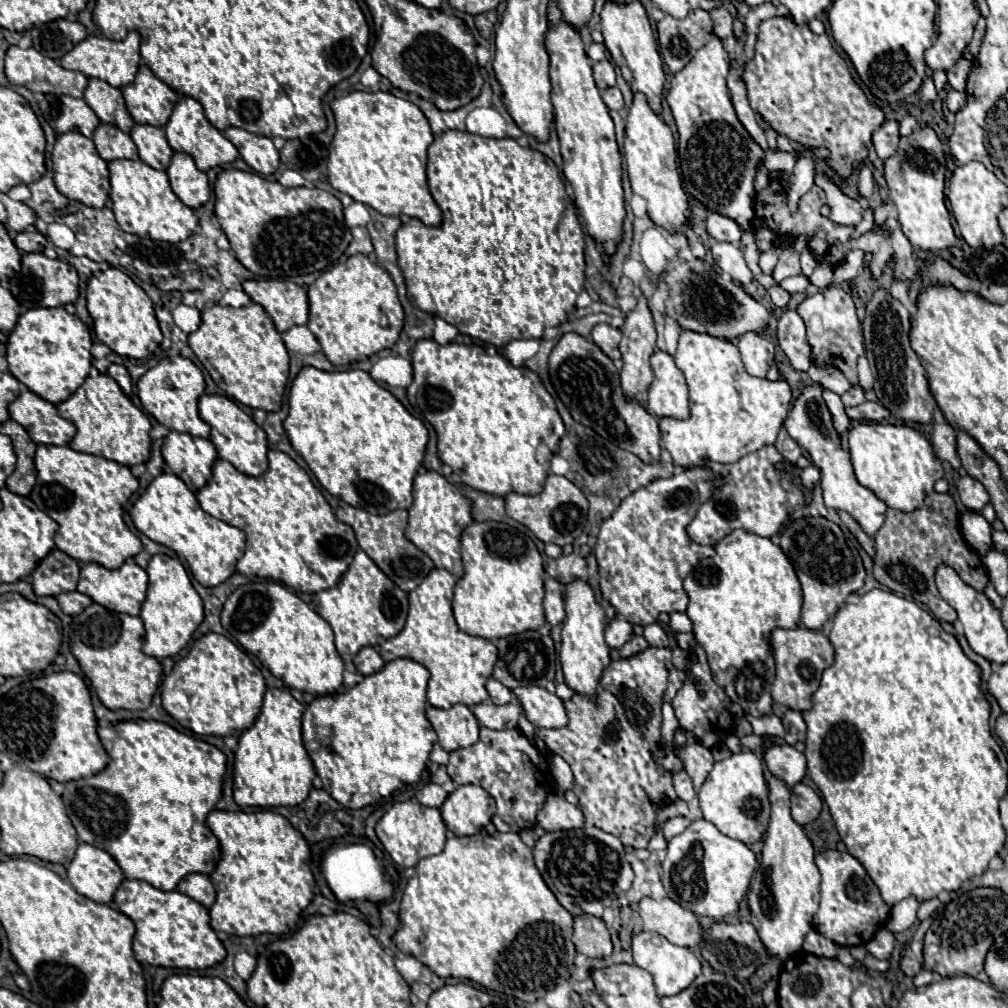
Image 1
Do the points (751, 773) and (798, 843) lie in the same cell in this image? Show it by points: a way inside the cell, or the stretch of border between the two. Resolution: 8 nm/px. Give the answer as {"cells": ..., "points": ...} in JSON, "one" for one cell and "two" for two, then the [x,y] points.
{"cells":"two","points":[[762,841],[763,837],[765,837],[765,833],[767,832],[771,818],[771,804],[769,803],[768,798],[767,782]]}

